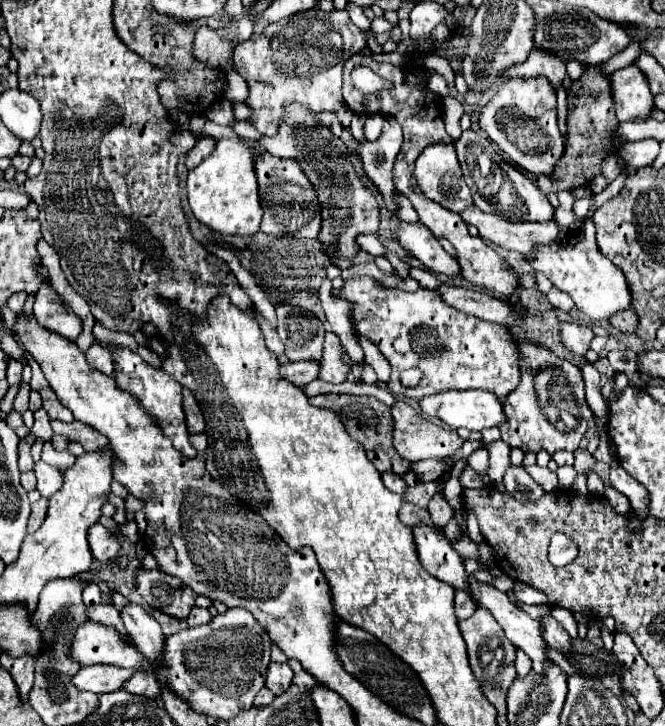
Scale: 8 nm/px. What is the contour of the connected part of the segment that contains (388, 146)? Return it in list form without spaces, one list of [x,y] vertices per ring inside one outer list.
[[[394,116],[384,118],[384,128],[378,140],[360,144],[358,154],[364,162],[366,176],[378,186],[378,190],[386,198],[386,208],[396,216],[396,202],[394,202],[394,182],[392,182],[392,166],[394,158],[402,146],[402,128]]]

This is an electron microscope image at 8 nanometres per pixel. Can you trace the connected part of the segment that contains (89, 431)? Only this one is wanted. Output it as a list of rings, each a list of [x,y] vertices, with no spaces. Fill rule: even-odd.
[[[52,420],[52,430],[56,432],[56,434],[66,436],[68,440],[80,442],[86,452],[108,446],[104,434],[98,434],[98,430],[94,430],[92,426],[86,426],[86,424],[78,422],[78,420],[74,420],[74,422],[70,422],[70,424],[60,422],[60,420]]]

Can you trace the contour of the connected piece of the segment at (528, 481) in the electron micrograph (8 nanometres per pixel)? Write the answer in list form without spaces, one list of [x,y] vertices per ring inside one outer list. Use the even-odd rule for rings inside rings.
[[[510,466],[504,474],[506,492],[518,498],[518,502],[536,502],[544,492],[540,484],[536,484],[522,466]]]

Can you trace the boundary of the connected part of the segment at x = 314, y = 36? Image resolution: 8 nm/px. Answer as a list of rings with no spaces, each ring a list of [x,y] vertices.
[[[306,10],[306,12],[298,12],[290,18],[282,18],[282,22],[272,22],[270,26],[266,26],[266,30],[262,34],[252,34],[246,42],[238,44],[238,48],[234,48],[234,70],[248,82],[248,88],[250,88],[250,96],[246,100],[246,104],[252,108],[252,116],[250,116],[250,124],[264,136],[274,136],[276,134],[276,126],[278,122],[282,120],[282,112],[284,112],[284,104],[290,104],[290,102],[300,102],[300,104],[306,104],[310,110],[314,112],[324,112],[324,110],[340,110],[344,106],[342,102],[342,66],[344,62],[348,60],[348,56],[354,56],[356,52],[364,50],[366,48],[366,32],[360,30],[358,26],[352,24],[350,16],[346,10],[334,10],[334,12],[324,12],[324,10]]]

